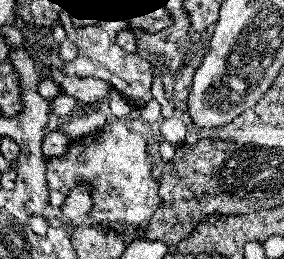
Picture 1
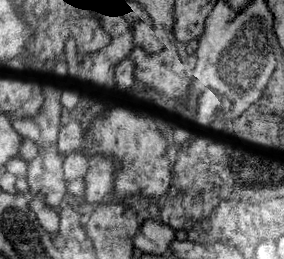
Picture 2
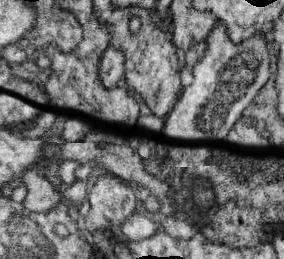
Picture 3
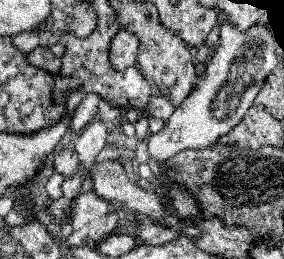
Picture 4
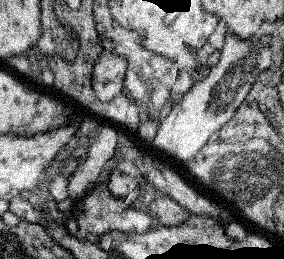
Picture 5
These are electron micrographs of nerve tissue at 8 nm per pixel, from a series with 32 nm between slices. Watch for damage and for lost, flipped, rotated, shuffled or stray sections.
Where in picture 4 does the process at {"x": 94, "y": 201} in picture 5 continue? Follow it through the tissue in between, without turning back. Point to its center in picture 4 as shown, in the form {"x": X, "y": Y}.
{"x": 91, "y": 218}

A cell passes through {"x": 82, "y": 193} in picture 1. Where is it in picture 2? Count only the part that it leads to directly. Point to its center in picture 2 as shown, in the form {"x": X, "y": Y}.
{"x": 100, "y": 179}

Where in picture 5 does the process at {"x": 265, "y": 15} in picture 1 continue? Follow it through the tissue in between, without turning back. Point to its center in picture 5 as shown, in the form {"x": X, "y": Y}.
{"x": 214, "y": 100}

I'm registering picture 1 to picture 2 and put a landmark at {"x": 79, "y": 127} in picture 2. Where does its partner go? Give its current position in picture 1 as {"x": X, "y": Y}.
{"x": 68, "y": 141}

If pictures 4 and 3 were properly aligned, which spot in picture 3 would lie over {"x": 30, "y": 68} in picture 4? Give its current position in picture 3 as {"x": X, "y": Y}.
{"x": 18, "y": 79}

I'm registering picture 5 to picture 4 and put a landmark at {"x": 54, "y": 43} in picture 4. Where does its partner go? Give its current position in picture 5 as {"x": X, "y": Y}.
{"x": 43, "y": 67}

